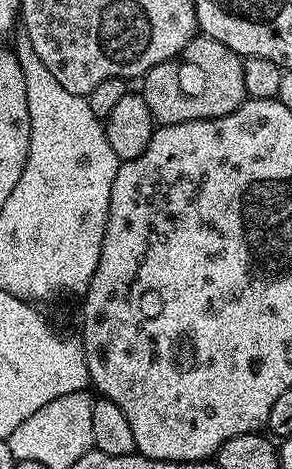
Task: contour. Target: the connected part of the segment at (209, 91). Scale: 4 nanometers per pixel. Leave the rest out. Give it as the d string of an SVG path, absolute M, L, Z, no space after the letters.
M195 35L176 57L152 67L141 78L140 92L159 126L203 121L236 111L247 100L243 58L224 43Z

